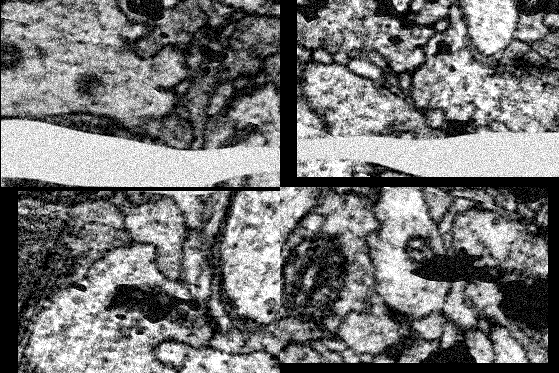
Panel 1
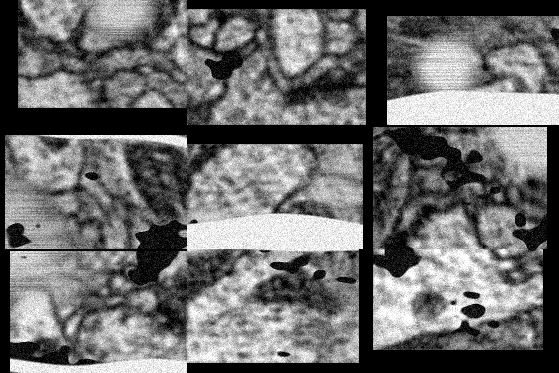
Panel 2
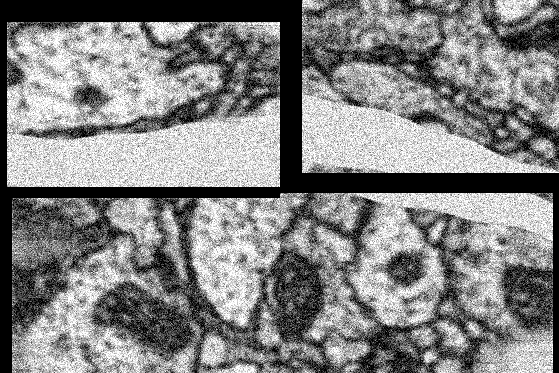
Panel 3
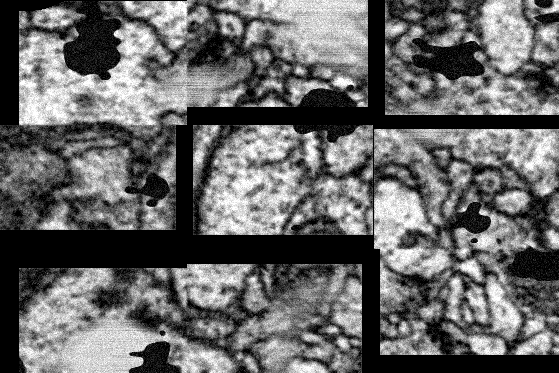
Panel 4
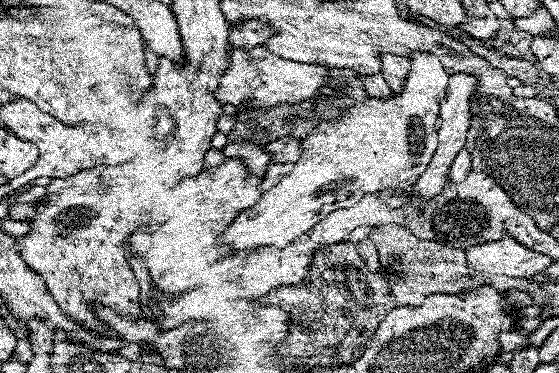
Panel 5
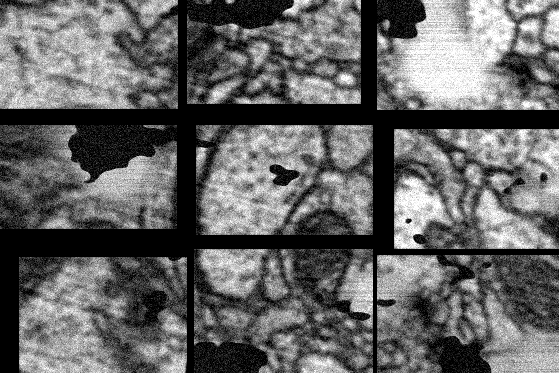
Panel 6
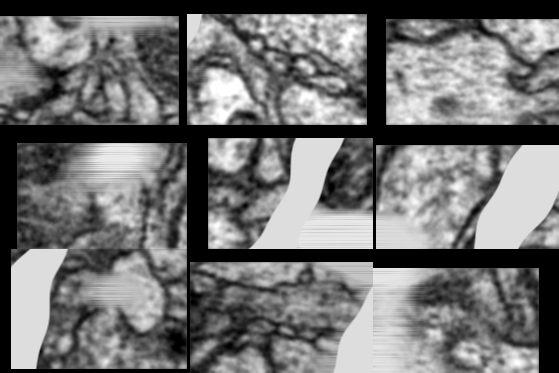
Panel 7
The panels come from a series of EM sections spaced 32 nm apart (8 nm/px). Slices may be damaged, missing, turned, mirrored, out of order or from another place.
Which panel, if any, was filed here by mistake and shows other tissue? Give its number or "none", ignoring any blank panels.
5

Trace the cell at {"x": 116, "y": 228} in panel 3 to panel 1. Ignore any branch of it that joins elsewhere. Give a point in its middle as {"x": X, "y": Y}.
{"x": 160, "y": 224}

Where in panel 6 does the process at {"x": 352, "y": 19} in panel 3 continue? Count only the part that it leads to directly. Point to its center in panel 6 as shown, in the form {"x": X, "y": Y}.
{"x": 335, "y": 31}

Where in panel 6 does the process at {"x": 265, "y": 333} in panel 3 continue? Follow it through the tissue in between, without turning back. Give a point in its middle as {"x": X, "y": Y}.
{"x": 274, "y": 286}

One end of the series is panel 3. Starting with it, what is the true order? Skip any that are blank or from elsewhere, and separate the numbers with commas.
3, 2, 1, 7, 4, 6

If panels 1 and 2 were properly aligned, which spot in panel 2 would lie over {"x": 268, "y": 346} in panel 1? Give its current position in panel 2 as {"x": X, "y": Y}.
{"x": 66, "y": 64}

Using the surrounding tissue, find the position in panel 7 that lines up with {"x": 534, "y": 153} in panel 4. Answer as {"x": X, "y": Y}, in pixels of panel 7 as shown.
{"x": 340, "y": 43}

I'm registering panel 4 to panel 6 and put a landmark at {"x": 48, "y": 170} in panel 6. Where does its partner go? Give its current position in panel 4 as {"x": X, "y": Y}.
{"x": 36, "y": 165}

